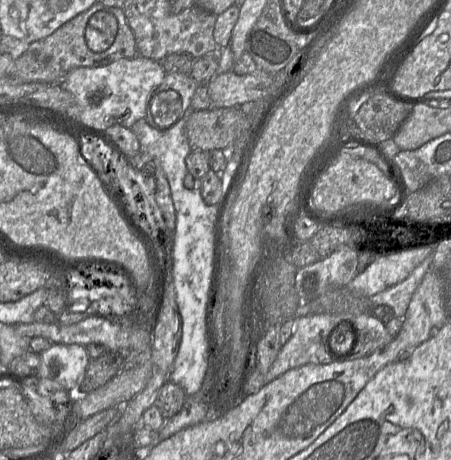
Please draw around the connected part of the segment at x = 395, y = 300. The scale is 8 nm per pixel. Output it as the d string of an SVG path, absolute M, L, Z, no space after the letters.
M432 255L426 257L402 282L387 288L370 298L372 307L389 306L396 318L403 318L413 293L426 272L432 268Z

